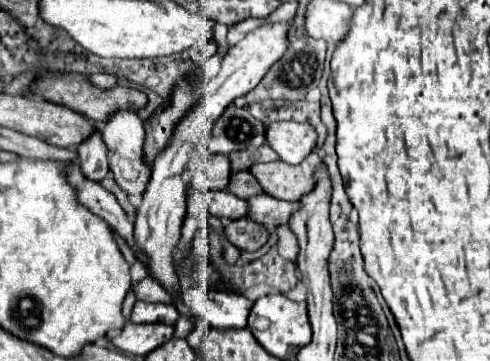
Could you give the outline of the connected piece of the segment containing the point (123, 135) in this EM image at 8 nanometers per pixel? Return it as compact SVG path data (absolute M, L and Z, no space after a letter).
M130 111L114 113L110 117L110 121L106 123L104 131L102 131L102 139L104 139L106 147L108 147L110 175L120 185L120 189L128 195L130 203L134 207L140 207L144 189L146 189L146 185L150 181L150 175L152 175L152 165L144 159L144 125L142 125L140 117L130 113Z

